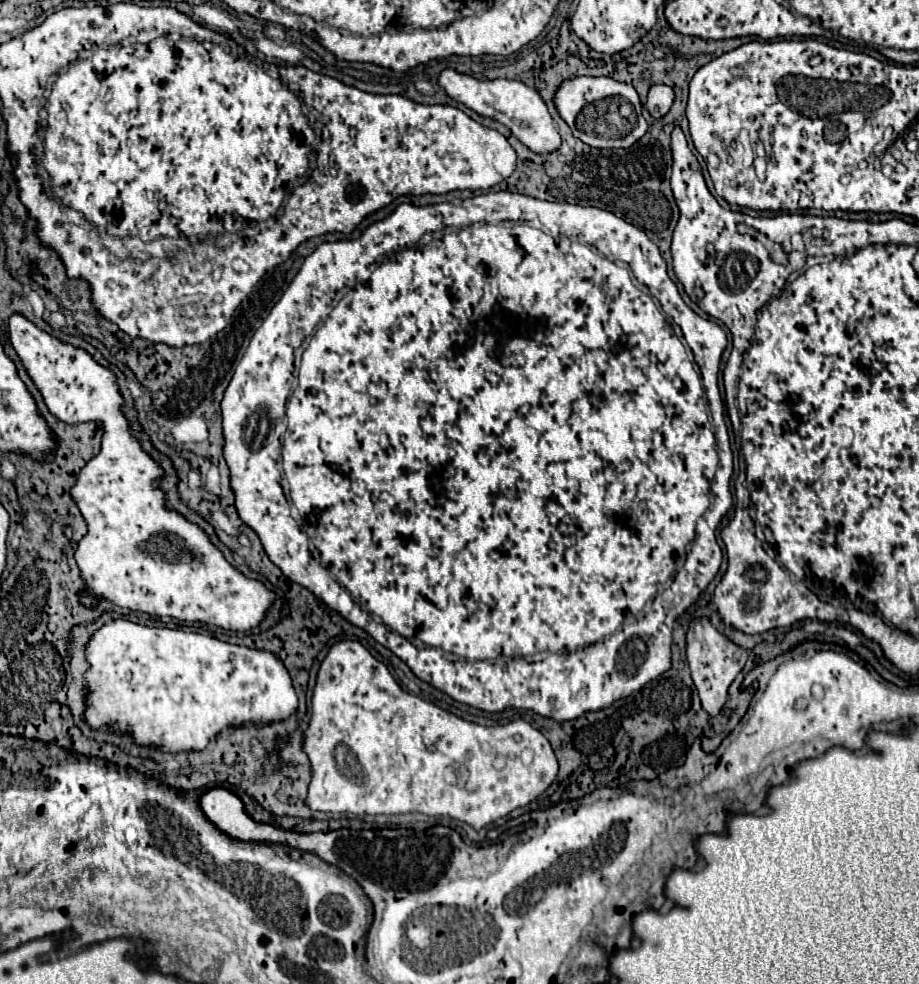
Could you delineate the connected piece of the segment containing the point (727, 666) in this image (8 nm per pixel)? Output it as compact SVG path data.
M704 619L702 623L704 623L704 643L694 641L694 638L690 636L692 633L687 633L686 659L688 659L692 681L694 681L696 689L698 689L698 695L700 695L704 711L708 715L718 715L722 705L724 705L724 701L726 701L730 683L742 671L742 667L744 667L744 663L748 659L748 651L744 647L732 643L720 631L716 631L716 629L710 631L710 621Z

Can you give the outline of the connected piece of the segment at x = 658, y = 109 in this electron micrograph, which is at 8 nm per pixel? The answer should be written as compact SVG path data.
M654 85L648 93L646 109L654 119L662 119L674 103L674 91L668 85Z

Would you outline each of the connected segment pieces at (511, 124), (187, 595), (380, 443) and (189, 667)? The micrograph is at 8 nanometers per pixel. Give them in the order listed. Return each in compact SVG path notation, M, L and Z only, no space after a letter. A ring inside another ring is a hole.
M446 69L440 73L440 87L458 103L464 103L472 111L482 117L490 117L506 125L512 135L522 141L528 149L536 153L550 153L560 147L560 135L554 127L554 121L548 113L544 99L532 87L524 85L522 81L508 81L508 79L494 79L494 81L478 81L470 75L462 75L458 71Z
M14 313L10 317L10 341L28 375L40 389L50 413L66 423L76 423L76 419L94 419L104 427L102 451L84 465L76 485L72 487L72 499L76 501L88 527L74 553L84 581L84 589L78 591L78 601L86 609L96 609L100 599L108 599L122 609L148 613L152 617L200 621L232 631L250 631L258 627L258 623L266 619L270 603L274 603L274 591L230 565L202 527L190 523L182 513L166 505L166 495L158 485L158 479L164 477L164 469L160 461L144 451L142 443L132 435L130 421L122 411L124 397L118 391L118 379L114 371L96 363L88 351L42 331L22 313Z
M498 191L498 193L486 193L486 195L478 195L478 197L472 197L472 199L468 199L468 203L464 203L464 205L460 205L460 207L456 207L456 205L452 205L452 203L440 203L440 205L430 205L430 207L414 207L414 205L406 205L406 203L404 203L404 205L398 205L398 207L396 207L396 209L394 209L394 211L392 211L392 213L390 213L390 215L388 215L388 217L384 217L384 219L382 219L382 221L376 221L376 223L372 223L372 225L368 225L368 227L366 227L366 231L364 231L364 233L362 233L362 235L360 235L360 237L358 237L358 239L342 239L342 241L334 241L334 243L322 243L322 245L320 245L320 247L318 247L318 249L316 249L316 251L314 251L314 253L312 253L312 255L308 255L308 257L306 257L306 261L304 261L304 265L302 265L302 269L300 269L300 271L298 271L298 275L296 275L296 279L294 279L294 281L292 281L292 283L290 283L290 287L288 287L288 289L286 289L286 291L284 291L284 295L282 295L282 299L280 299L280 301L278 301L278 303L276 303L276 305L274 305L274 309L272 309L272 311L270 311L270 315L268 315L268 317L266 317L266 319L264 319L264 323L262 323L262 327L260 327L260 329L258 329L258 331L256 331L256 333L254 333L254 335L252 335L252 339L250 339L250 345L248 345L248 349L246 349L246 353L244 353L244 357L242 357L242 361L240 361L240 363L238 363L238 367L236 367L236 371L234 371L234 377L232 377L232 381L230 381L230 385L228 385L228 389L226 389L226 393L224 393L224 399L222 399L222 427L224 427L224 437L226 437L226 445L224 445L224 457L226 457L226 463L228 463L228 467L230 467L230 479L232 479L232 491L234 491L234 495L236 495L236 509L238 509L238 515L240 515L240 519L242 519L242 521L244 521L244 523L246 523L246 525L248 525L248 527L252 527L252 529L254 529L254 531L256 531L256 533L258 533L258 537L260 537L260 541L262 541L262 545L264 545L264 551L266 551L266 555L268 555L268 557L270 557L270 561L272 561L272 563L274 563L274 565L278 565L278 567L280 567L280 569L282 569L282 573L284 573L284 575L286 575L286 577L288 577L288 579L292 579L292 581L296 581L296 583L300 583L300 585L302 585L302 587L306 587L306 589L310 589L310 591L312 591L312 593L314 593L314 595L316 595L316 597L318 597L318 599L320 599L320 601L324 601L324 603L326 603L326 605L328 605L328 607L330 607L330 609L334 609L334 611L338 611L338 613L340 613L340 615L342 615L342 617L344 617L344 619L348 619L348 621L350 621L350 623L354 623L354 625L358 625L358 627L362 627L362 629L364 629L364 631L366 631L366 633L368 633L368 635L372 635L372 637L374 637L374 639L376 639L376 641L378 641L378 643L380 643L380 645L384 645L384 647L388 647L388 649L390 649L390 651L392 651L392 653L394 653L394 655L398 655L398 657L400 657L400 659L402 659L402 661L404 661L404 663L408 663L408 667L410 667L410 669L412 669L412 673L414 673L414 675L416 675L416 677L418 677L418 679L422 679L422 681L426 681L426 683L430 683L430 685L434 685L434 687L436 687L436 689L440 689L440 691L444 691L444 693L446 693L446 695L450 695L450 697L452 697L452 699L456 699L456 701L460 701L460 703L466 703L466 705L472 705L472 707L476 707L476 709L482 709L482 711L502 711L502 709L506 709L506 707L516 707L516 709L532 709L532 711L536 711L536 713L538 713L538 715L542 715L542 717L552 717L552 719L558 719L558 721L566 721L566 719L576 719L576 717L580 717L580 715L582 715L582 713L586 713L586 711L598 711L598 709L604 709L604 707L608 707L608 705L612 705L612 703L614 703L614 701L616 701L616 699L620 699L620 697L626 697L626 695L630 695L630 693L634 693L634 691L638 691L638 689L640 689L640 687L644 687L644 685L646 685L646 683L648 683L648 681L652 681L652 679L654 679L654 677L658 677L658 675L662 675L662 673L664 673L664 671L668 671L668 669L670 669L670 645L672 645L672 627L674 627L674 619L676 619L676 617L678 617L678 615L680 615L680 613L684 613L684 611L686 611L686 609L688 609L688 607L690 607L690 605L692 605L692 603L694 603L694 601L696 601L696 599L698 599L698 595L700 595L700 593L702 593L702 591L704 591L704 589L706 589L706 585L708 585L708 583L710 583L710 581L712 581L712 579L714 579L714 575L716 575L716 573L718 573L718 569L720 569L720 561L722 561L722 551L720 551L720 547L718 547L718 543L716 543L716 537L714 537L714 531L716 531L716 527L718 527L718 523L721 523L721 520L722 520L722 519L723 519L723 517L724 517L724 516L725 516L725 515L726 515L726 511L729 511L729 510L730 510L730 509L731 509L731 507L732 507L732 503L733 503L733 497L732 497L732 494L731 494L731 492L730 492L730 478L731 478L731 476L732 476L732 474L733 474L733 455L732 455L732 450L731 450L731 448L730 448L730 442L729 442L729 435L728 435L728 431L727 431L727 427L726 427L726 423L725 423L725 420L724 420L724 417L722 417L722 413L724 413L724 405L722 405L722 397L720 397L720 389L718 389L718 367L720 367L720 357L722 357L722 351L724 351L724 349L726 349L726 346L727 346L727 337L726 337L726 333L724 333L724 331L722 331L722 329L720 329L720 325L718 325L718 323L714 323L714 321L708 321L708 319L702 319L702 317L700 317L700 315L696 315L696 313L694 313L694 311L692 311L692 309L690 309L690 307L688 307L688 305L686 305L686 303L684 303L684 301L682 301L682 297L680 297L680 293L678 293L678 289L676 289L676 285L674 285L674 283L672 283L672 279L670 279L670 277L668 277L668 273L666 273L666 271L668 271L668 265L666 265L666 261L664 261L664 259L662 259L662 255L660 255L660 251L658 251L658 247L656 247L656 245L654 245L654 243L652 243L652 241L650 241L650 239L648 239L648 237L646 237L646 233L644 233L644 231L640 231L640 229L636 229L636 227L634 227L634 225L630 225L630 223L626 223L626 221L624 221L624 219L620 219L620 217L616 217L616 215L614 215L614 213L610 213L610 211L604 211L604 209L596 209L596 207L580 207L580 205L570 205L570 203L548 203L548 201L540 201L540 199L534 199L534 197L526 197L526 195L516 195L516 193L508 193L508 191ZM436 301L438 301L438 305L440 305L440 307L438 307L438 309L448 309L448 307L450 307L450 305L456 305L456 309L458 309L458 307L462 307L462 305L470 305L470 303L472 303L472 301L474 301L474 305L476 305L476 309L468 309L468 313L466 313L466 311L462 311L462 317L460 317L460 313L458 313L458 311L456 311L456 315L458 315L458 317L456 317L456 315L454 315L454 317L450 317L450 319L452 319L452 323L450 323L450 321L448 321L448 319L444 319L444 321L442 321L442 325L444 325L444 327L440 327L440 329L438 329L438 333L436 333L436 335L434 335L434 353L432 353L432 355L420 355L420 341L418 341L418 357L416 357L416 341L414 341L414 359L412 359L412 355L410 355L410 353L412 353L412 349L410 349L410 351L408 351L408 359L410 359L410 363L408 363L408 361L406 361L406 365L404 365L404 363L402 363L402 361L404 361L404 359L402 359L402 357L404 357L404 355L406 355L406 353L404 353L404 345L406 345L406 343L408 343L408 339L410 339L410 337L414 337L414 335L416 335L416 333L418 333L418 331L420 331L420 327L422 327L422 325L424 325L424 327L426 327L426 323L428 323L428 321L430 321L430 313L432 313L432 307L434 307L434 303L436 303ZM308 335L312 335L312 339L310 339L310 343L308 343L308 349L306 349L306 351L304 351L304 355L302 355L302 365L300 365L300 375L298 375L298 387L296 387L296 389L294 389L294 393L292 393L292 385L294 385L294 379L296 379L296 375L294 375L294 351L296 351L296 349L300 349L300 347L302 347L302 343L304 343L304 339L306 339L306 337L308 337ZM370 395L376 395L376 399L382 399L382 407L380 407L380 403L378 403L378 401L374 401L374 403L370 403L370 399L368 399L368 397L370 397ZM366 417L370 417L370 423L374 423L374 425L372 425L372 427L374 427L374 429L372 429L372 431L368 431L368 429L366 429L366 425L368 425L368 423L366 423ZM368 433L370 433L370 435L374 435L374 437L376 437L376 439L374 439L374 441L370 441L370 445L374 445L374 447L370 447L370 449L372 449L372 451L370 451L370 453L378 453L378 455L374 455L374 459L372 459L372 463L370 463L370 461L368 461L368 463L366 463L366 465L372 465L372 467L370 467L370 469L380 469L380 471L378 471L378 473L376 473L376 475L374 475L374 481L376 481L376 495L370 495L370 491L368 491L368 493L366 493L366 487L362 487L362 485L358 485L358 483L356 483L356 481L358 481L358 479L360 479L360 481L362 481L362 477L364 477L364 473L362 473L362 463L364 463L364 457L362 457L362 455L360 455L360 453L364 453L364 451L360 451L360 443L358 443L358 441L362 441L362 439L366 439L366 435L368 435ZM280 457L282 457L282 465L284 465L284 477L286 477L286 481L288 481L288 485L290 485L290 497L292 497L292 501L294 501L294 505L296 505L296 507L298 507L298 511L300 511L300 515L302 515L302 517L304 517L304 519L306 519L306 527L304 527L304 529L306 529L306 533L308 533L308 537L310 537L310 539L312 539L312 541L314 541L314 545L316 545L316 549L318 549L318 553L320 553L320 561L322 561L322 563L320 563L320 561L316 561L316 559L314 559L314 557L312 557L312 553L310 553L310 549L308 549L308 537L306 537L306 533L304 533L304 531L302 531L302 529L300 529L300 527L298 527L298 525L296 525L296 521L294 521L294 519L292 519L292 515L290 515L290 505L288 505L288 501L286 501L286 495L284 495L284 491L282 491L282 475L280 475L280 471L278 471L278 467L276 467L276 461L278 461L278 459L280 459Z
M118 619L110 625L104 625L100 631L94 633L94 639L86 647L86 657L88 657L88 663L90 663L90 671L86 675L86 681L88 681L88 687L92 691L92 697L90 697L92 705L86 711L88 723L96 729L104 729L104 725L114 725L114 729L128 731L136 739L136 743L140 743L140 745L154 743L154 745L160 745L164 751L204 749L206 743L210 741L210 737L220 733L224 727L240 725L240 723L260 723L260 721L262 723L272 723L272 721L280 721L280 719L290 717L298 709L298 697L294 693L292 679L290 679L286 667L272 653L230 645L230 643L218 641L218 639L208 637L208 635L186 633L186 631L180 631L180 629L156 629L156 627L138 625L138 623L132 623L132 621L126 621L126 619Z

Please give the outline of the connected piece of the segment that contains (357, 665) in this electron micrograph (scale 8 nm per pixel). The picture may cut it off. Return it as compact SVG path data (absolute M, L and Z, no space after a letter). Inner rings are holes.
M342 641L330 647L322 661L322 673L316 677L312 713L314 719L302 741L312 763L312 781L306 801L312 811L356 815L418 811L424 815L448 815L474 829L482 829L516 807L534 801L558 775L558 759L550 741L524 719L496 727L464 721L420 696L402 691L386 665L374 659L368 649L356 641Z

